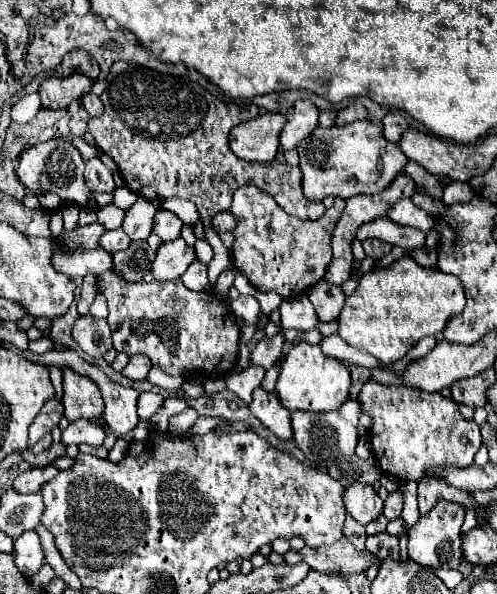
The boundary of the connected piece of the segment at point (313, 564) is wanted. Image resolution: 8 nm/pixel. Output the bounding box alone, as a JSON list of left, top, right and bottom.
[283,536,383,574]

